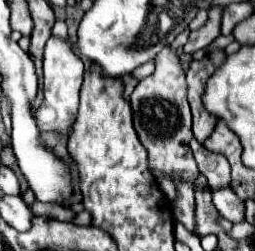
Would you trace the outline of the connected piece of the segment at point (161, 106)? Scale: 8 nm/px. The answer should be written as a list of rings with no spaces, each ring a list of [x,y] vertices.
[[[162,49],[156,57],[156,71],[142,79],[132,93],[132,111],[134,111],[134,129],[148,151],[148,161],[152,171],[160,171],[168,177],[186,177],[194,181],[198,175],[196,161],[190,151],[192,139],[192,115],[186,101],[186,79],[180,69],[176,51]]]

